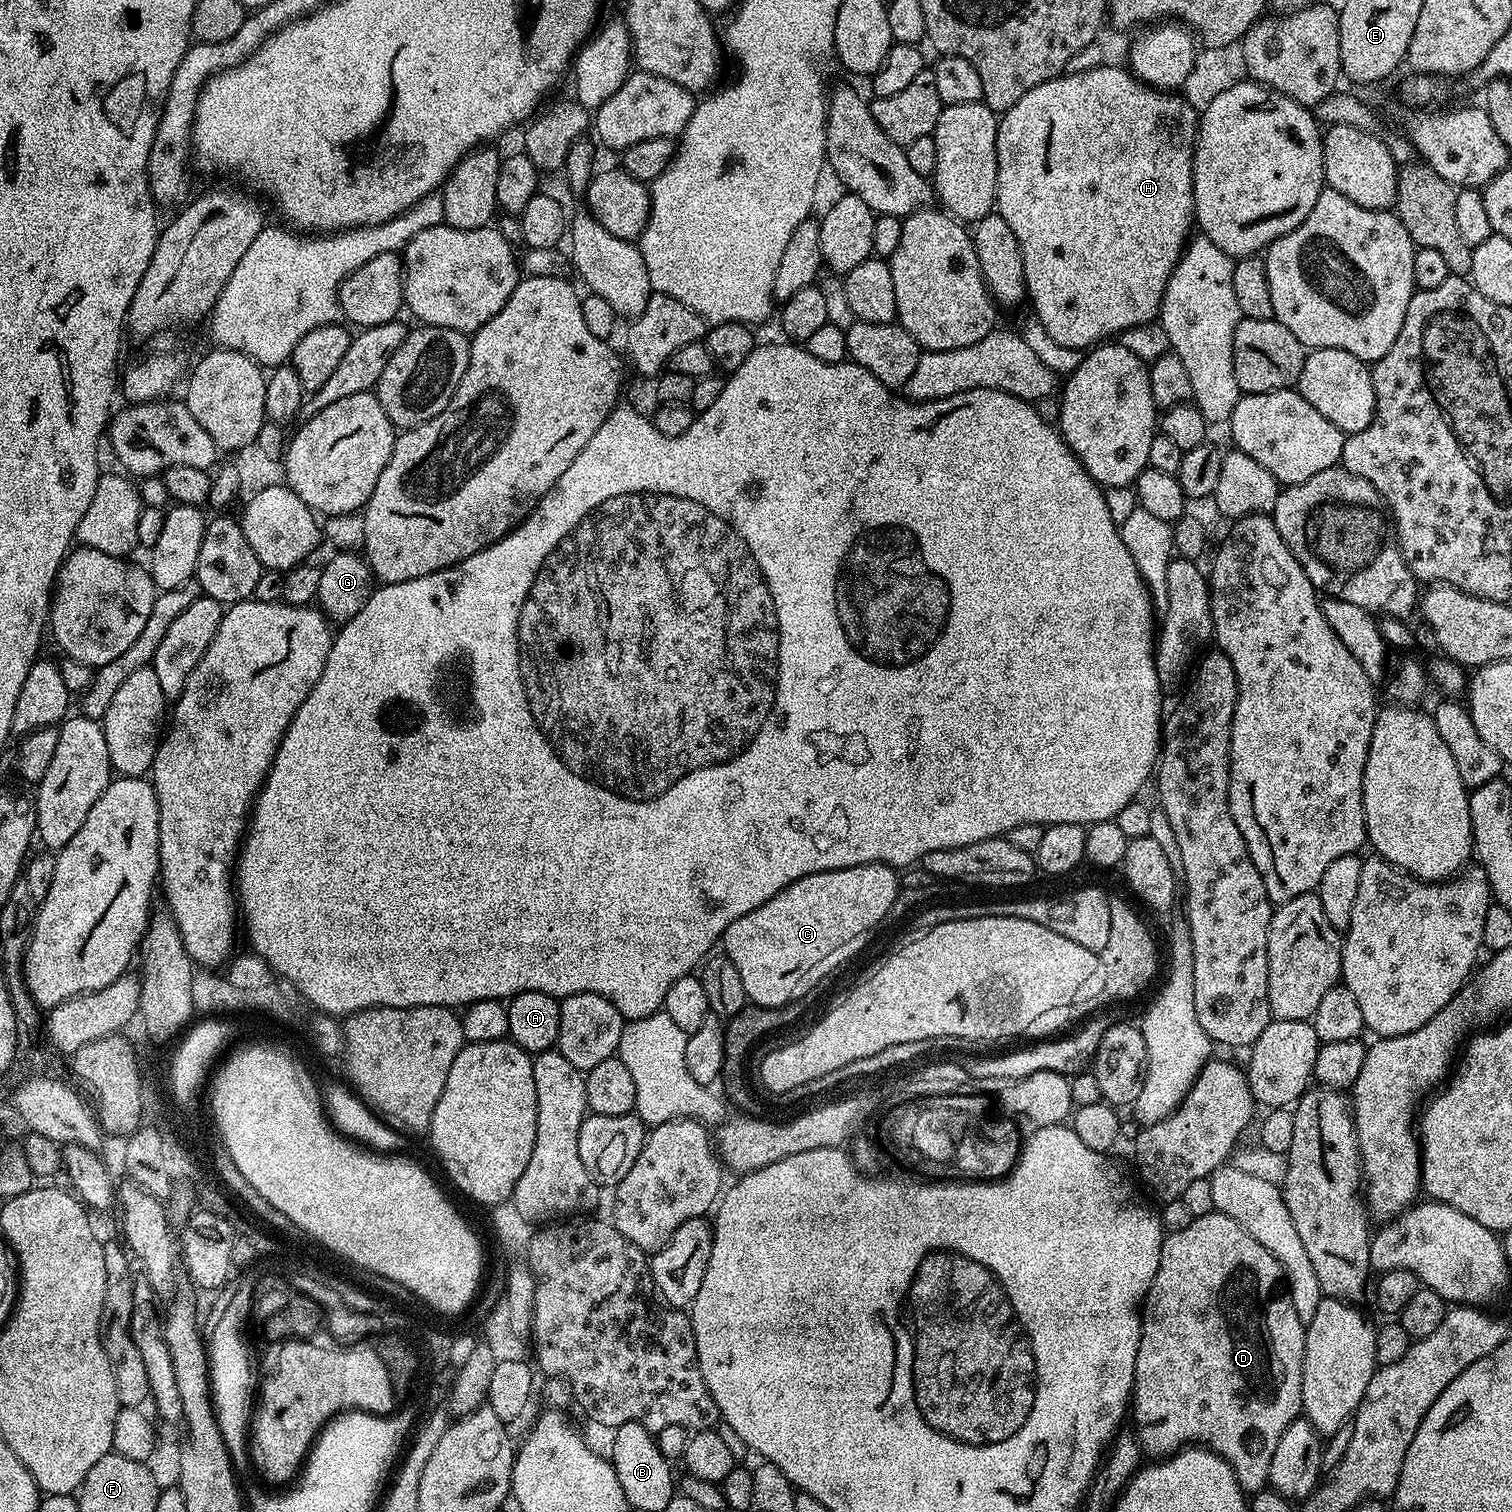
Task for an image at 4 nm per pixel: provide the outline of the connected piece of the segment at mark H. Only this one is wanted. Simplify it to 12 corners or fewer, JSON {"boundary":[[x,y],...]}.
{"boundary":[[1109,62],[999,117],[1034,319],[1153,323],[1197,109]]}

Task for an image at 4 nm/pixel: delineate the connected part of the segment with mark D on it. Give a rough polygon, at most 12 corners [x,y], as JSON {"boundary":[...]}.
{"boundary":[[1234,1218],[1162,1242],[1140,1451],[1245,1493],[1301,1415],[1305,1321]]}

